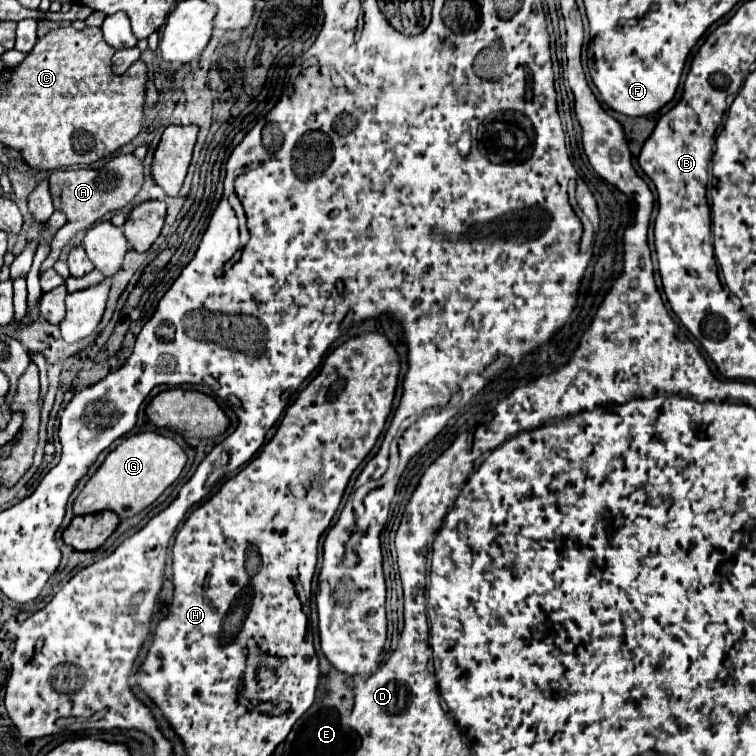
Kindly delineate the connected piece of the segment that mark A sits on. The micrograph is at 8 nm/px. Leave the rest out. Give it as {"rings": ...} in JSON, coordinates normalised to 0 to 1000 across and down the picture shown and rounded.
{"rings":[[[157,204],[139,222],[131,222],[131,225],[104,222],[104,225],[73,225],[73,228],[67,228],[67,233],[65,233],[67,265],[70,265],[73,278],[83,280],[89,286],[89,294],[70,312],[67,333],[60,341],[60,347],[54,349],[52,362],[70,354],[70,349],[78,344],[78,336],[86,328],[86,323],[91,323],[102,307],[115,304],[120,296],[134,291],[139,283],[168,272],[179,262],[179,257],[184,254],[187,243],[189,243],[189,217],[176,204]]]}

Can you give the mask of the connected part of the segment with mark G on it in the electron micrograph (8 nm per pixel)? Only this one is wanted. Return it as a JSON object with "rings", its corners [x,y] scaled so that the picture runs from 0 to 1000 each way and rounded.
{"rings":[[[187,571],[168,577],[152,595],[147,595],[128,624],[115,635],[97,664],[97,680],[126,680],[136,675],[152,677],[160,688],[184,680],[202,667],[213,651],[229,640],[247,611],[239,590],[208,571]]]}

